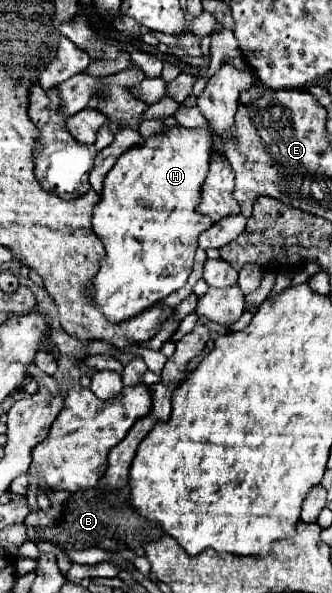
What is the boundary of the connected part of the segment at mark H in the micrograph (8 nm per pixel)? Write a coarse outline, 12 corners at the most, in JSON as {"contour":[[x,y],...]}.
{"contour":[[211,134],[121,154],[91,300],[125,322],[185,286]]}

